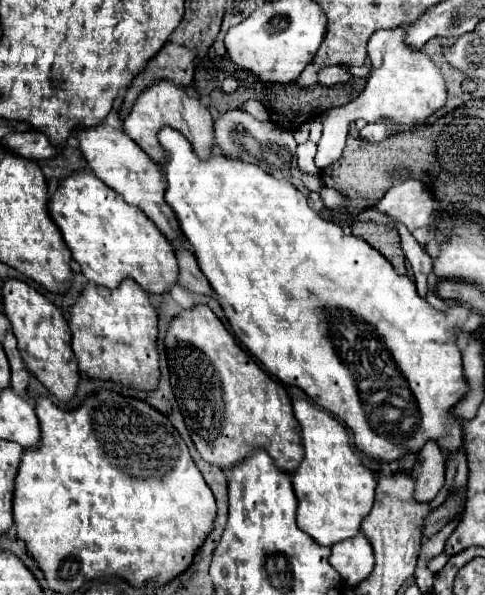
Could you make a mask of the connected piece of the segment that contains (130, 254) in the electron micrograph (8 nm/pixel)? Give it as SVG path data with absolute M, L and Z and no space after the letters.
M77 171L59 181L49 213L63 233L73 259L81 265L81 273L107 289L131 277L147 293L161 295L177 285L177 259L173 245L153 225L153 221L137 207L127 205L119 193L109 189L89 171Z

